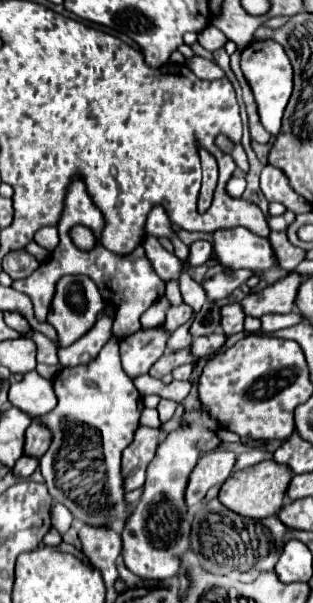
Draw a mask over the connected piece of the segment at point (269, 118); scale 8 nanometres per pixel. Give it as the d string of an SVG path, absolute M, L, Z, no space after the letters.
M273 40L254 42L241 52L240 67L248 85L254 91L258 115L260 115L264 129L272 135L278 135L280 119L292 93L292 65L290 65L286 51L282 49L280 43Z

